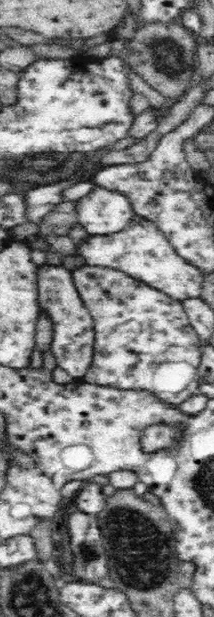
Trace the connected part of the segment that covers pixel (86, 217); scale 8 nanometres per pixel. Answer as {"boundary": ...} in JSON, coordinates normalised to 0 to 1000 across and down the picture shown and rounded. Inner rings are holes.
{"boundary":[[[453,303],[364,329],[364,353],[421,382],[505,382],[584,374],[640,352],[589,316]]]}

